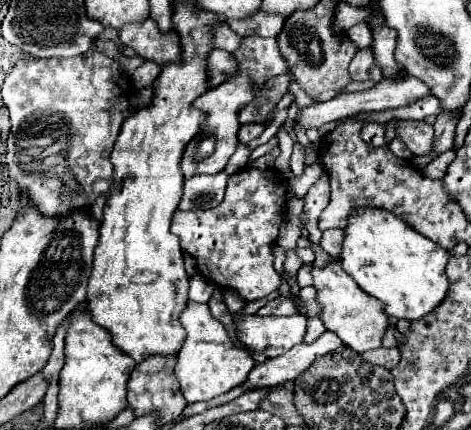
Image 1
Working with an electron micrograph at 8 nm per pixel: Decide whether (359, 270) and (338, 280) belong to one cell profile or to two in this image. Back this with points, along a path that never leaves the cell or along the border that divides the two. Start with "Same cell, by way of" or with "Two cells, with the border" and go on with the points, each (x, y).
Two cells, with the border (339, 260), (343, 270), (353, 278), (363, 292), (366, 292), (366, 295), (374, 296), (374, 299), (385, 304), (385, 312), (390, 317)

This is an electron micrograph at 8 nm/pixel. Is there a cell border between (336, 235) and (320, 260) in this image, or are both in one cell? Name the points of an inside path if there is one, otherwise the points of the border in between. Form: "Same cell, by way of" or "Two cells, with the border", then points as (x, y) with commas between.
Two cells, with the border (319, 245), (321, 246), (321, 248), (323, 248), (323, 250), (325, 250), (325, 252), (327, 252), (327, 254), (329, 254), (329, 256), (337, 260)

